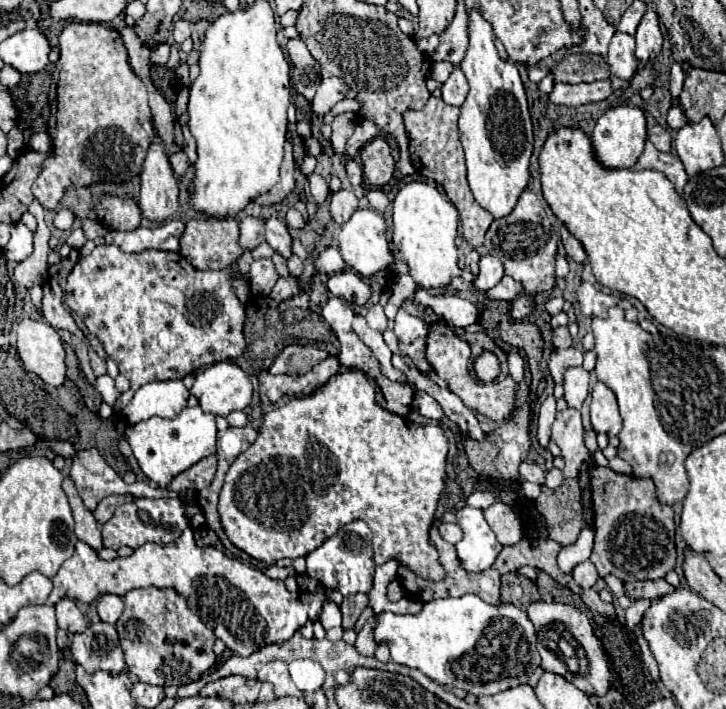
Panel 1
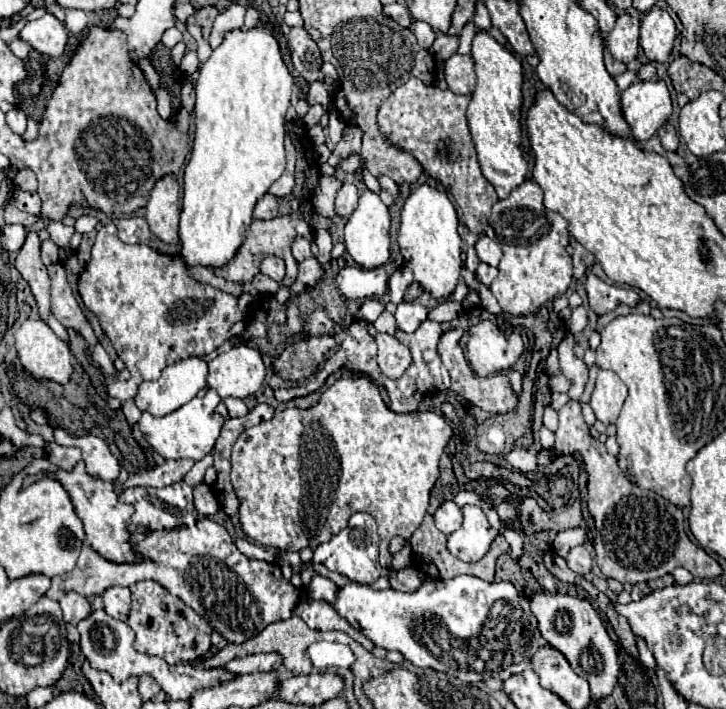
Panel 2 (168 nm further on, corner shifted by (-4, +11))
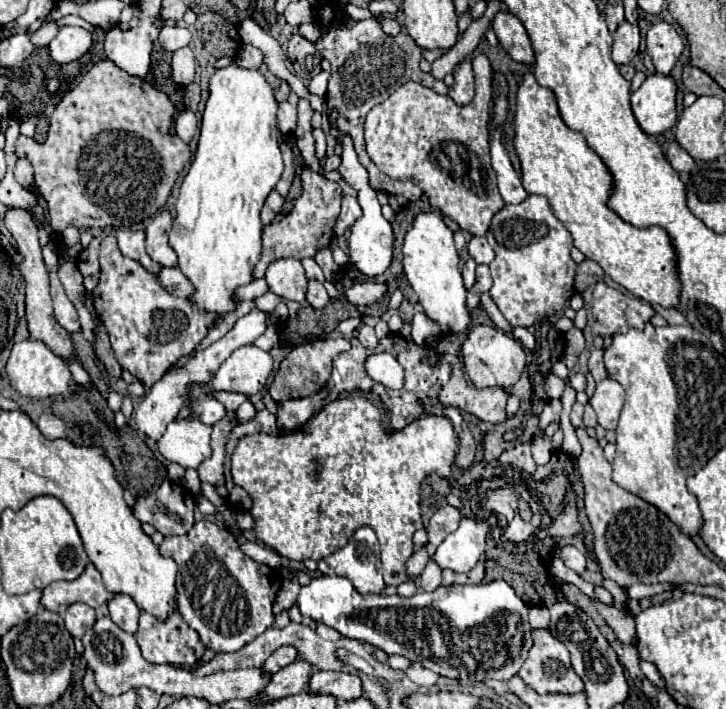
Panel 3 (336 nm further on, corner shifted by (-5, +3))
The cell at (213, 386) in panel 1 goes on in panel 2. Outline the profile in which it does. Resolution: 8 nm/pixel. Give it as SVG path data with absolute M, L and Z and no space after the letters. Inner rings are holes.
M234 346L208 362L208 386L224 398L252 396L264 382L262 356L250 346Z

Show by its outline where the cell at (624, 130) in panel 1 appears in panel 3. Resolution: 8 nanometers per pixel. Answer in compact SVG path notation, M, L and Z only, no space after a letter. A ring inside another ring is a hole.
M665 74L647 76L641 88L633 92L631 96L633 114L639 126L647 134L657 136L675 126L677 122L675 96L677 96L677 84L673 76Z

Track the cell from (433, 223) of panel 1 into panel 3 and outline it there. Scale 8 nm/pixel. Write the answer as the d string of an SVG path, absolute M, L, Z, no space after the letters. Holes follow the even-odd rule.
M421 212L415 216L413 228L407 232L403 244L403 268L427 318L437 322L443 334L465 334L471 324L471 314L465 300L467 290L459 270L459 254L453 244L453 232L445 226L441 214Z

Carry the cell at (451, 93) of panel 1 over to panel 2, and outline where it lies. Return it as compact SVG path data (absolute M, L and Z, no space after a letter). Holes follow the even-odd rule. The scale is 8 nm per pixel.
M454 54L444 64L448 88L454 94L470 94L474 90L474 62L470 56Z

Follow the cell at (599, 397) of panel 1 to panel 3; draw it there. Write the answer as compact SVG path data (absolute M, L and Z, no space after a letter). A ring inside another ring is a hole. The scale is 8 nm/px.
M605 378L597 384L595 394L589 400L589 404L597 412L599 424L605 430L617 428L617 420L619 420L619 414L621 414L621 408L623 408L623 400L625 400L625 390L617 380Z

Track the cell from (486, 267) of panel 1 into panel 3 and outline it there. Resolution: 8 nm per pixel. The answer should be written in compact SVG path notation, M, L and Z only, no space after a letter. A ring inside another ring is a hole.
M473 236L467 244L467 250L471 254L471 258L477 262L477 264L491 264L491 260L495 258L495 252L493 248L489 246L487 238L485 236Z

